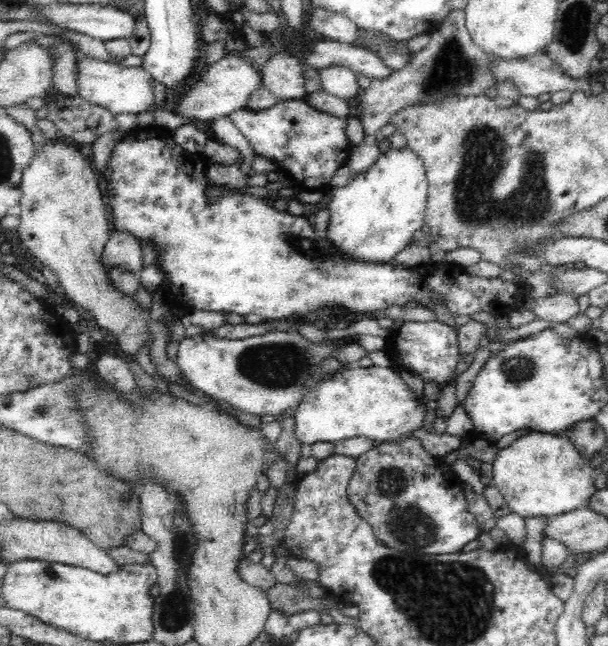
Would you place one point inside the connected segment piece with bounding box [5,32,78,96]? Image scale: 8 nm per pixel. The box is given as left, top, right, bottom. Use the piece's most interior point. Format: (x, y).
(65, 74)

